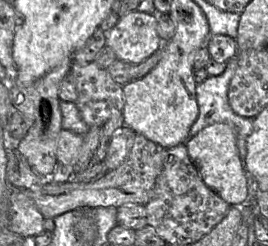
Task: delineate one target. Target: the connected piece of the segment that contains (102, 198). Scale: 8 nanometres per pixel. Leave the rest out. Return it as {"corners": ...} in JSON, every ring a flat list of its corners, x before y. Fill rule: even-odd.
{"corners":[[136,133,132,148,124,162,102,178,89,183,53,182,45,179,37,189,23,190,45,218,55,218,66,212,98,207,120,207,125,204,146,205,154,196,154,187,166,158,166,148]]}

